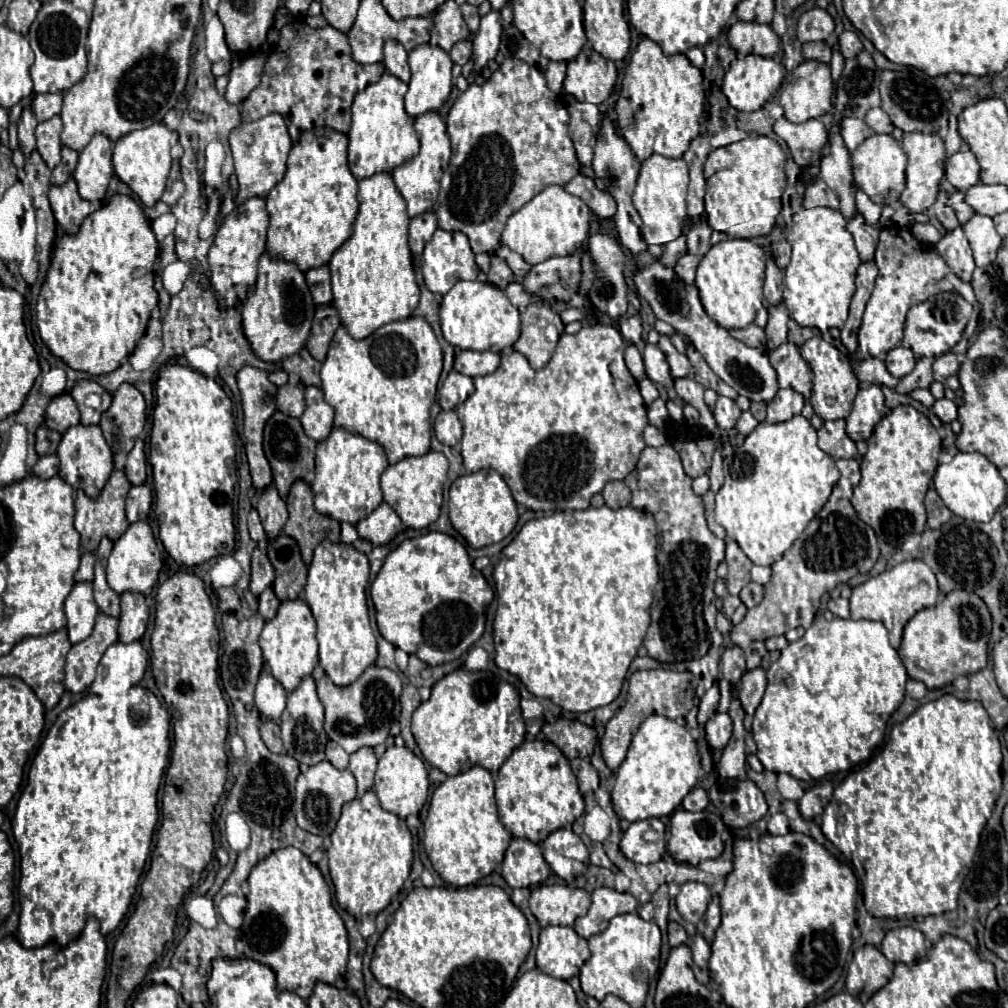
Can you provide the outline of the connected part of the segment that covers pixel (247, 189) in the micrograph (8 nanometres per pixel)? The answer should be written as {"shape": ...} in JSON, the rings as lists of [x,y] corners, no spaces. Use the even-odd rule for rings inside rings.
{"shape":[[[270,114],[256,122],[242,122],[238,128],[234,128],[230,132],[230,148],[240,186],[236,194],[236,204],[244,204],[250,198],[266,198],[268,192],[284,178],[292,140],[288,136],[284,118],[280,114]]]}

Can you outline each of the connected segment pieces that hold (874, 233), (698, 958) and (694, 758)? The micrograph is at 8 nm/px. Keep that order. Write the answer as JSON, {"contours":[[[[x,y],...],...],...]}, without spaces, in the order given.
{"contours":[[[[856,214],[856,218],[852,218],[848,222],[848,232],[854,236],[860,260],[862,262],[874,260],[874,252],[876,252],[876,244],[878,244],[878,234],[880,232],[876,228],[872,228],[872,226],[866,226],[864,218],[860,214]]],[[[694,934],[692,954],[694,954],[694,974],[700,984],[708,984],[708,958],[710,958],[710,942],[704,936]]],[[[648,716],[634,734],[626,760],[616,772],[612,788],[614,810],[628,822],[670,816],[696,786],[698,772],[700,756],[688,728],[664,716]]]]}

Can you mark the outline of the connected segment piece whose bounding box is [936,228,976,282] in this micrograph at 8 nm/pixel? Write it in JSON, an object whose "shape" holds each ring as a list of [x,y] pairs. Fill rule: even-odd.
{"shape":[[[956,228],[956,230],[948,232],[936,244],[936,250],[962,282],[972,280],[972,272],[974,272],[976,264],[974,264],[974,258],[972,258],[972,248],[970,248],[962,228]]]}

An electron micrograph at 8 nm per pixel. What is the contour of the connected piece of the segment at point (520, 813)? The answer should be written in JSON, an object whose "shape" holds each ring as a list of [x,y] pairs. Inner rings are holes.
{"shape":[[[526,740],[500,766],[496,778],[496,804],[504,828],[534,844],[546,840],[558,828],[570,826],[584,814],[584,798],[578,790],[576,776],[570,770],[566,756],[548,740]]]}

